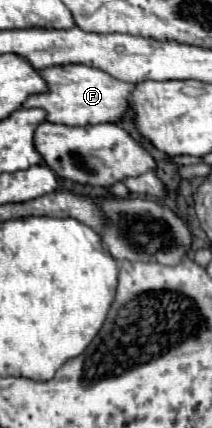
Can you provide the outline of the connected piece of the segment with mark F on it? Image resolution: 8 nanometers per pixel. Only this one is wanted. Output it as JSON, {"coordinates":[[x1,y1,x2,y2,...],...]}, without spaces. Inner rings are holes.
{"coordinates":[[70,64,70,66,46,68,42,70,42,76,46,78,46,82,50,82,50,90,46,94,30,96,24,108,46,110,48,122,56,122,64,126,120,122,130,110,130,98,134,92,134,84,122,82,104,70,84,66,84,64]]}

